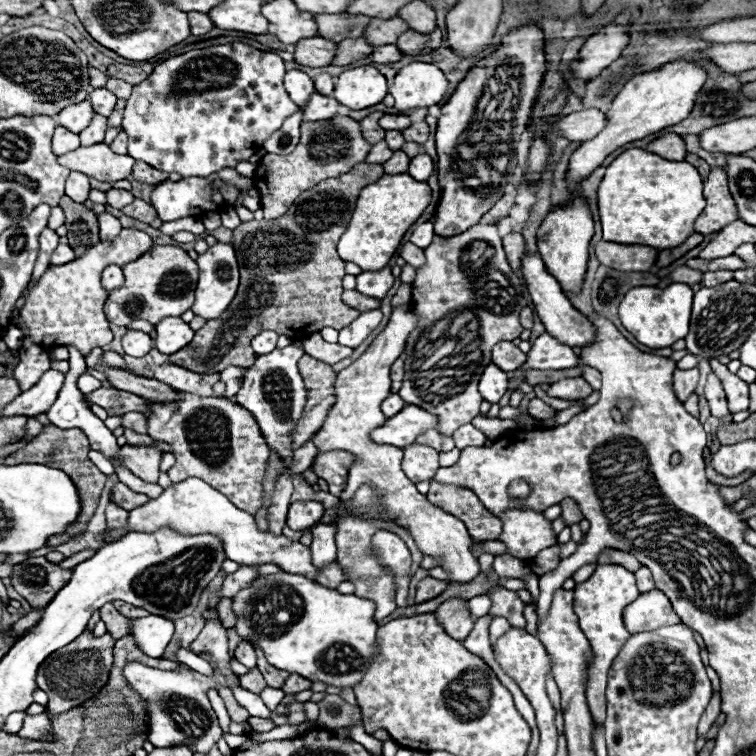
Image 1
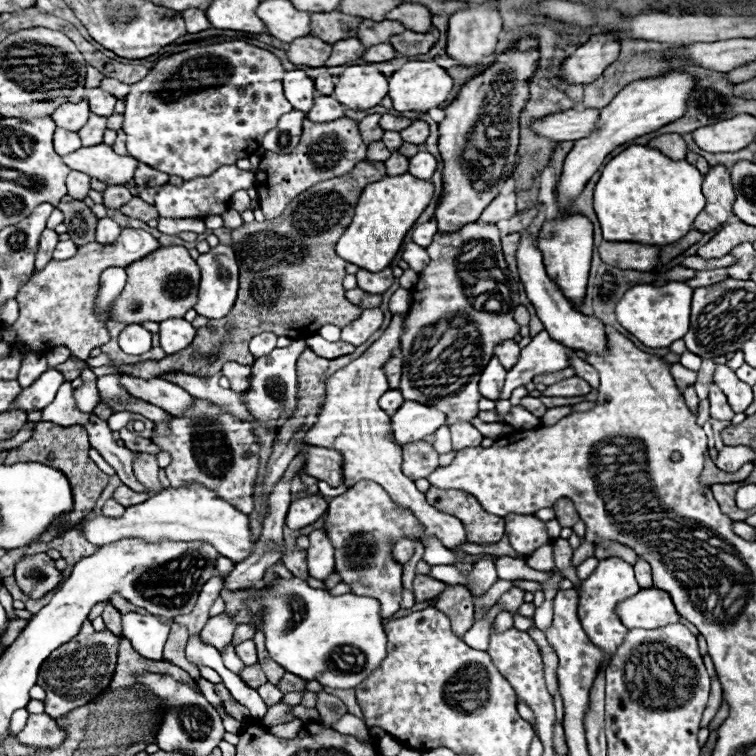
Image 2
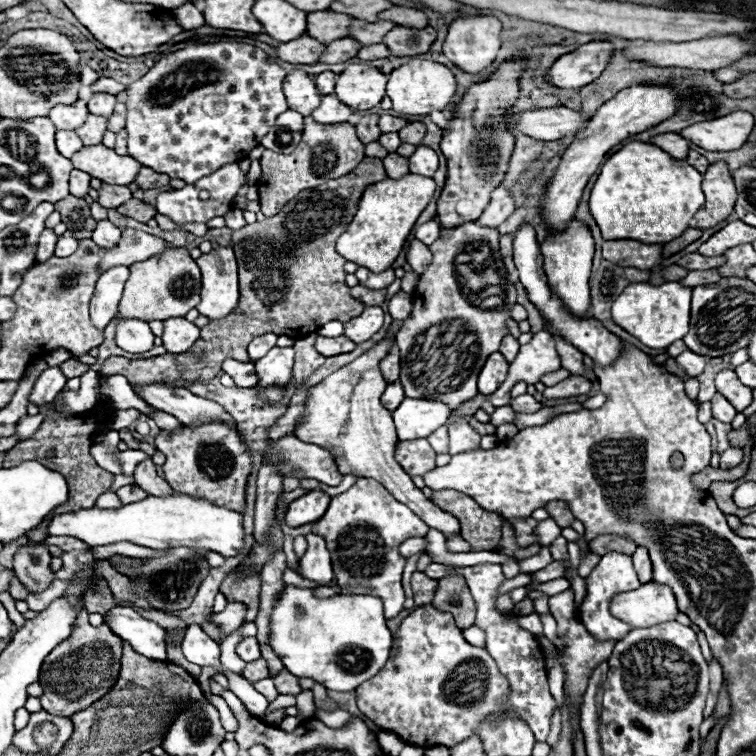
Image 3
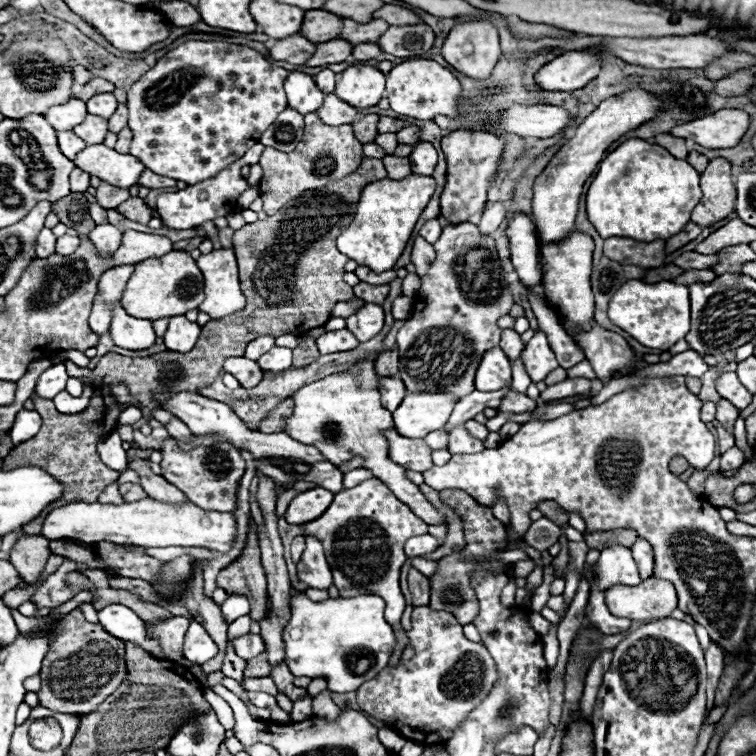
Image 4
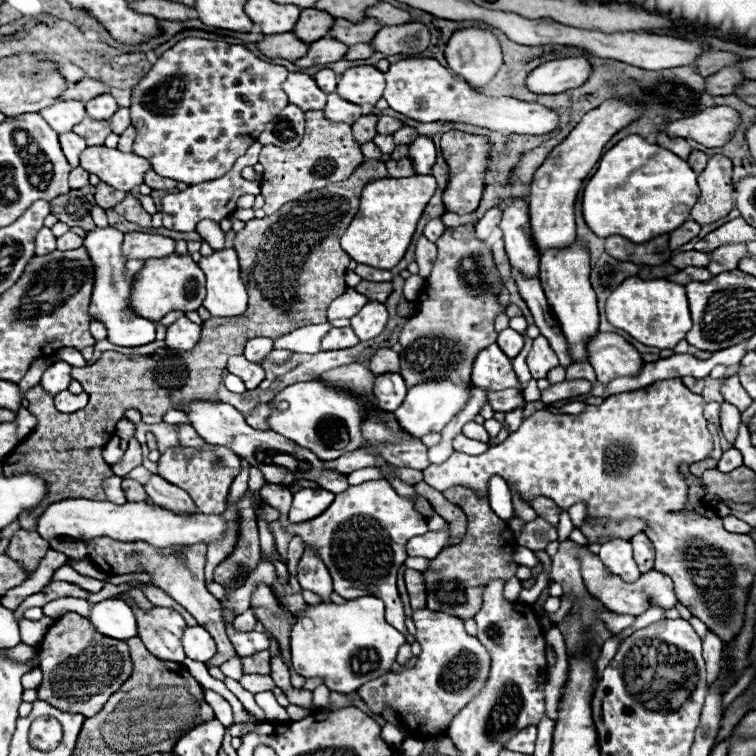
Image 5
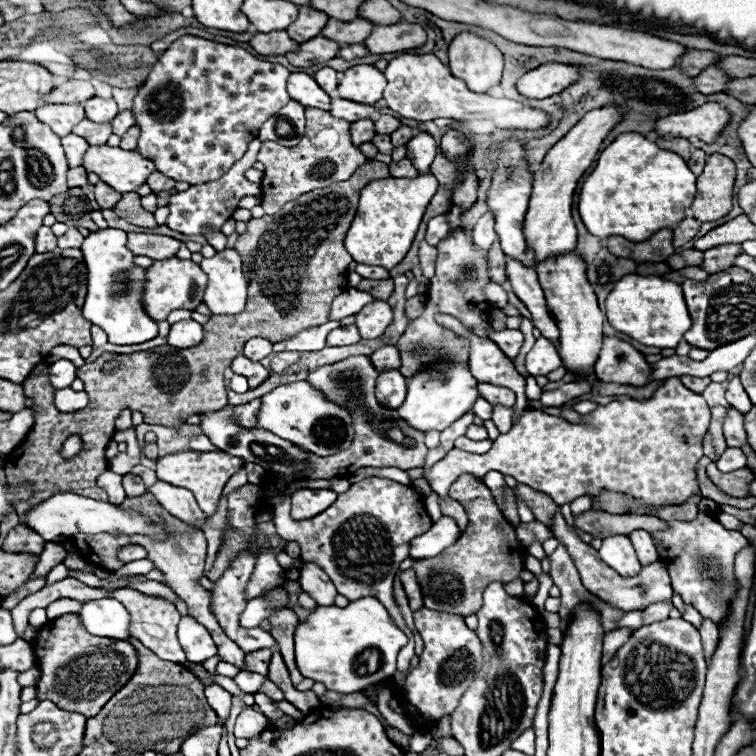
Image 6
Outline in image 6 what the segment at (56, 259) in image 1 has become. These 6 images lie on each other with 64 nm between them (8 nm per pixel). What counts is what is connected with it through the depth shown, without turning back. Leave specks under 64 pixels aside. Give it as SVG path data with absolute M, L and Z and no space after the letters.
M70 228L64 236L58 238L58 246L60 248L80 248L82 240L84 240L84 236L76 228Z

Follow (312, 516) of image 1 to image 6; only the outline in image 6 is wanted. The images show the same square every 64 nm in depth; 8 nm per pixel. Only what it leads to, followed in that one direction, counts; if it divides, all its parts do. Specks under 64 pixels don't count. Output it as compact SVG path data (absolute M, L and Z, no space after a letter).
M302 488L292 494L292 518L294 520L308 520L324 512L336 500L336 492L332 490L310 490Z

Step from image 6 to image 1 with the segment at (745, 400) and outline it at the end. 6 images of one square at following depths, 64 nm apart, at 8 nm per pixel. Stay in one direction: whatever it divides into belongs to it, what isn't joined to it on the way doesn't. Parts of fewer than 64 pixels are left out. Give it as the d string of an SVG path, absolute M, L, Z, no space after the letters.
M710 360L712 370L720 376L726 396L728 396L728 408L730 412L740 412L740 410L748 410L748 384L744 380L740 380L736 374L730 374L728 368L724 364L720 364L718 360Z

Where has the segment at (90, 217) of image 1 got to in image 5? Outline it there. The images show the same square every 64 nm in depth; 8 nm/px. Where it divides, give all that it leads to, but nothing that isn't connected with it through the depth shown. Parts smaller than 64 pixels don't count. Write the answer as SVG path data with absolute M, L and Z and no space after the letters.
M70 190L68 194L58 196L56 200L50 202L50 206L52 214L68 226L80 226L86 232L96 228L96 224L90 218L90 202L80 190Z

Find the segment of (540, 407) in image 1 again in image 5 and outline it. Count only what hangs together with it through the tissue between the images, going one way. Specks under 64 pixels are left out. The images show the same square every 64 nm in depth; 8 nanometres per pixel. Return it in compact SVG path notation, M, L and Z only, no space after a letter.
M506 388L506 390L498 390L498 392L488 390L488 398L490 398L490 406L496 412L514 412L516 408L526 406L522 392L516 388Z

